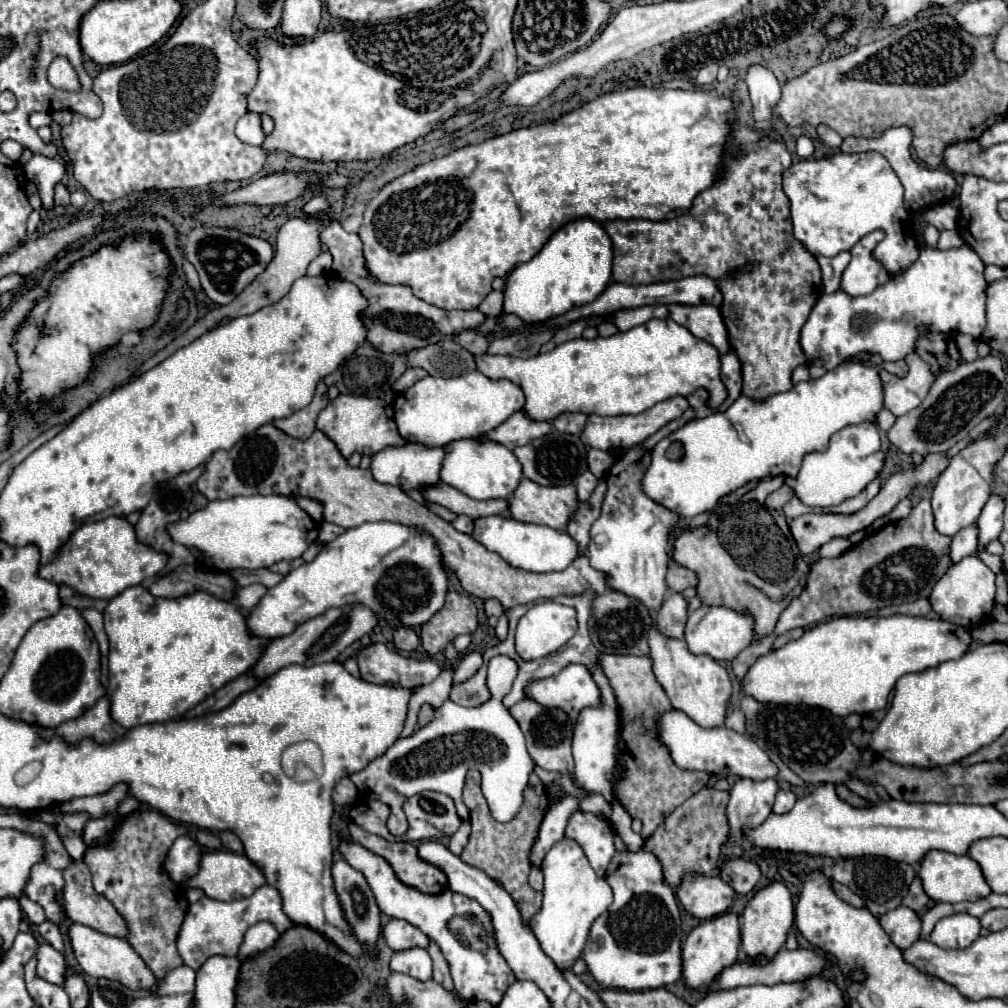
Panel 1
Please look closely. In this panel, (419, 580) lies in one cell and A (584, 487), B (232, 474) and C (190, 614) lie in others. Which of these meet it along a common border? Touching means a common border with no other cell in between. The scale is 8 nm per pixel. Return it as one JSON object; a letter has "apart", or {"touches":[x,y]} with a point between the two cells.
{"A":"apart","B":{"touches":[411,527]},"C":{"touches":[250,633]}}

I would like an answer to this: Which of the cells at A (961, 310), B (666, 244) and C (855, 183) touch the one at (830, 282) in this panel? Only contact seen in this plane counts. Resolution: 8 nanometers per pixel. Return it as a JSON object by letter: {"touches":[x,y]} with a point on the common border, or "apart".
{"A":{"touches":[831,293]},"B":{"touches":[820,273]},"C":{"touches":[834,255]}}

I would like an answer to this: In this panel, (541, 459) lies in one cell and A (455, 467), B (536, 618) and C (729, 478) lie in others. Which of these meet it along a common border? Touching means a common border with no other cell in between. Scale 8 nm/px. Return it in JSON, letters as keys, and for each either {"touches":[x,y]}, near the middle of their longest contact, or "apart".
{"A":{"touches":[519,463]},"B":"apart","C":"apart"}

